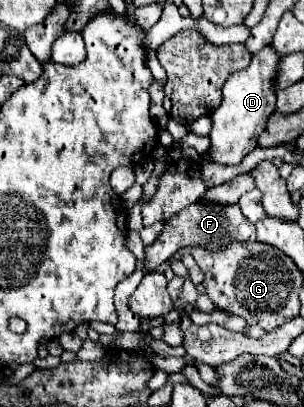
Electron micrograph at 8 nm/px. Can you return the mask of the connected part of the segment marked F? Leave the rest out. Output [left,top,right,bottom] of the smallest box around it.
[146,201,256,271]

